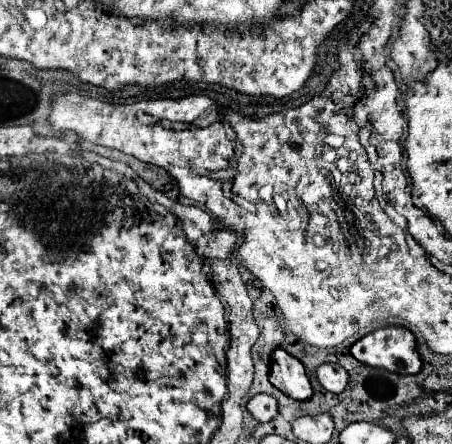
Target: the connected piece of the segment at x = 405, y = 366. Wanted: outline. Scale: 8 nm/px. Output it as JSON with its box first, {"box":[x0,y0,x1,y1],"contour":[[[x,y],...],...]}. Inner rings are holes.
{"box":[352,326,422,374],"contour":[[[388,326],[360,338],[352,348],[352,356],[368,366],[384,368],[396,374],[418,374],[422,358],[416,350],[416,338],[402,326]]]}

